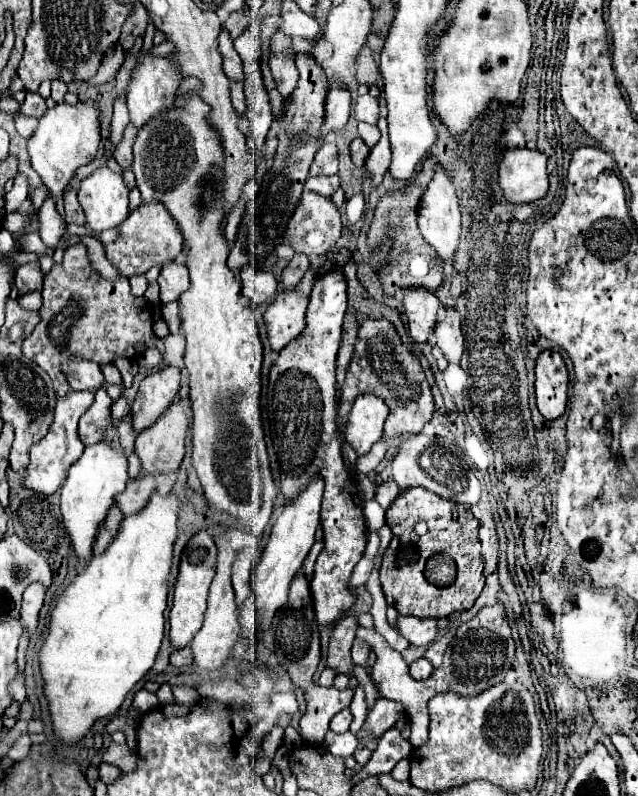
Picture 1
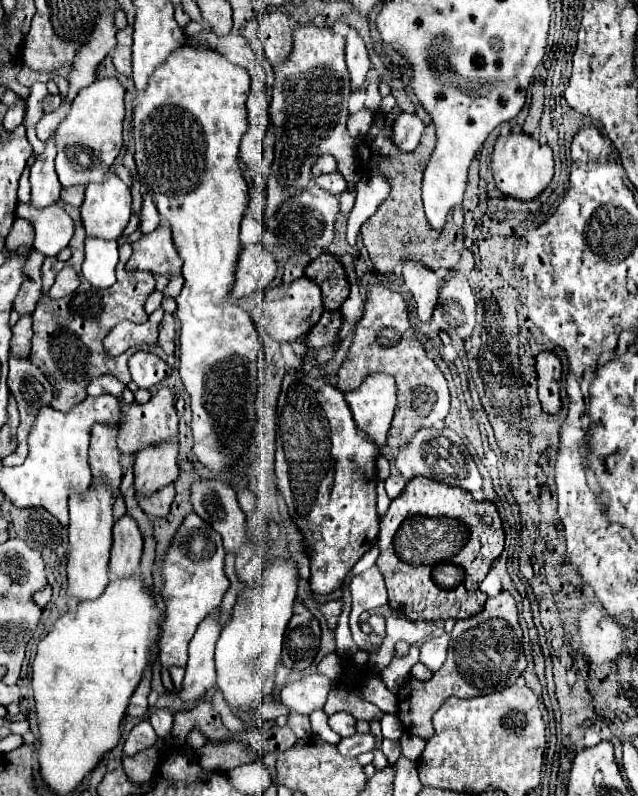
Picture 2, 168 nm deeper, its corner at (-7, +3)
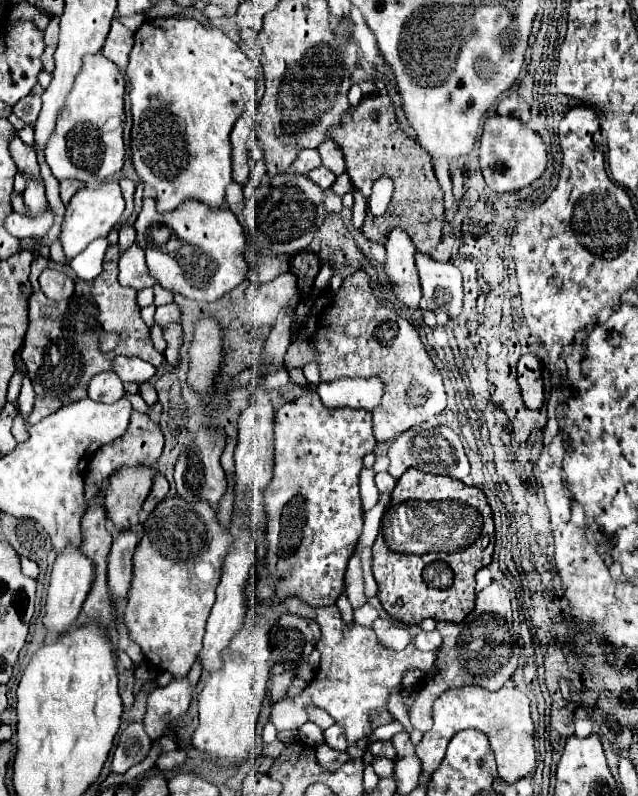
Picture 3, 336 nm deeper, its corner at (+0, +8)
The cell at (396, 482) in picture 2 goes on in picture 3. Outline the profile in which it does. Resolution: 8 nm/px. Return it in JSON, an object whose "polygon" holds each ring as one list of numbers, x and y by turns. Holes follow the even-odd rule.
{"polygon":[[377,473,375,475,375,485,381,493,391,493,395,487,395,479,389,473]]}

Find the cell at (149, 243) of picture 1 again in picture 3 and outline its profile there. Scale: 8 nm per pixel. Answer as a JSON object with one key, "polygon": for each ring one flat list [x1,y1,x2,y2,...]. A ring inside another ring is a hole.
{"polygon":[[133,243,119,257,119,283,127,287,135,287,137,291,157,285,145,263,145,249,139,247,137,243]]}

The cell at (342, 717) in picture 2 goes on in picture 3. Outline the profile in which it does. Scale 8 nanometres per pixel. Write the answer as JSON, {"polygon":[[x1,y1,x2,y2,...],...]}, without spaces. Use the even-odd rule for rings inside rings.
{"polygon":[[339,723,331,725,329,729,323,731,323,737,325,737,325,743,331,745,333,749,339,749,339,751,345,751,347,749,347,739,345,739,343,725,339,725]]}

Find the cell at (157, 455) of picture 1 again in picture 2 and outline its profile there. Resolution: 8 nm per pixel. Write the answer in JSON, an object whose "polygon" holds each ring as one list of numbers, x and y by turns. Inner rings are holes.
{"polygon":[[176,438,134,454,132,468,134,468,134,490,138,496,146,498,146,496,158,492,162,486,172,484,178,478,178,442,176,442]]}

